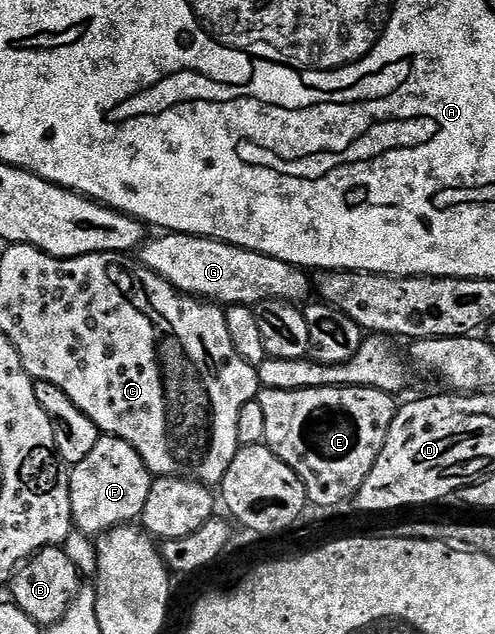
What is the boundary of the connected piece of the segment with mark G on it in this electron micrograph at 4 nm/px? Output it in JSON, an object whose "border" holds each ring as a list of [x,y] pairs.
{"border":[[[160,233],[157,236],[157,239],[149,238],[139,248],[139,262],[143,263],[147,271],[153,271],[157,277],[165,279],[173,289],[182,295],[211,301],[217,305],[223,305],[225,308],[255,308],[256,304],[267,299],[285,299],[287,303],[299,304],[300,299],[307,297],[308,291],[310,295],[310,279],[307,279],[309,276],[301,268],[292,267],[286,261],[278,261],[269,255],[235,247],[229,243],[220,243],[216,239],[204,239],[200,235]]]}

